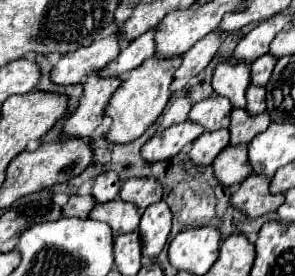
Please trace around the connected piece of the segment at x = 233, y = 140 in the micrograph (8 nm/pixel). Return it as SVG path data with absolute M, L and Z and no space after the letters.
M232 109L232 121L230 121L230 145L250 143L258 133L266 131L270 125L268 113L262 115L248 115L246 109Z

